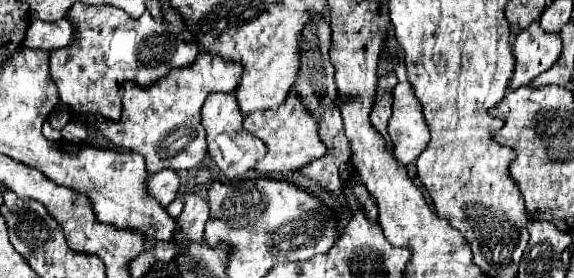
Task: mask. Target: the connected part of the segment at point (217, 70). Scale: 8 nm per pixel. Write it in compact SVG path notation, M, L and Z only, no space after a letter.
M199 53L199 57L195 59L195 63L191 67L181 67L181 69L169 71L167 77L159 79L159 83L153 83L151 87L139 87L135 83L127 83L125 85L125 95L123 95L123 115L121 115L119 123L103 123L101 119L79 119L79 121L87 127L103 131L103 135L107 139L111 139L115 145L143 155L145 161L147 161L147 171L151 175L157 173L157 171L163 171L163 169L175 169L175 171L193 169L207 155L205 129L201 125L201 105L203 105L203 101L207 99L209 93L215 93L215 91L223 91L223 93L235 91L239 81L241 81L241 73L243 73L241 63L225 61L223 57L219 57L215 53Z

